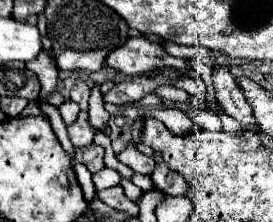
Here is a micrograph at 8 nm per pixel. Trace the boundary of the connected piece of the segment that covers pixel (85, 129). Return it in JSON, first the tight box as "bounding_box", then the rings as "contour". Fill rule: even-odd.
{"bounding_box":[67,111,95,147],"contour":[[[80,111],[79,119],[67,127],[69,131],[69,139],[75,147],[81,147],[81,145],[91,145],[93,143],[93,137],[95,137],[95,129],[89,125],[88,112]]]}

